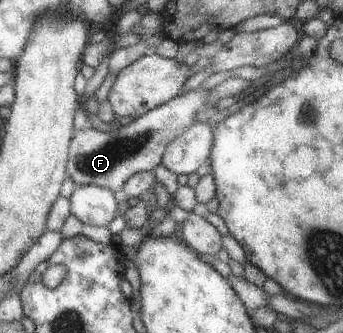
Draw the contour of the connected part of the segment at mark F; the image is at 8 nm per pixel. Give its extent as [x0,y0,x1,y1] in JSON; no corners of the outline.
[65,88,210,194]

